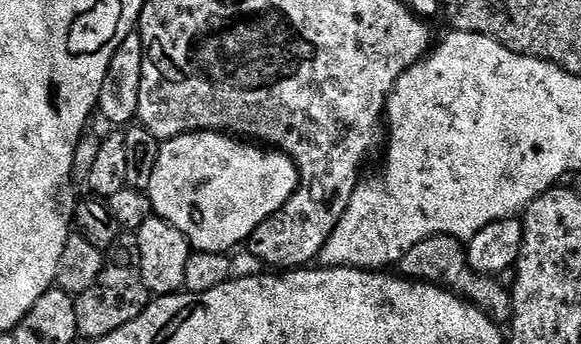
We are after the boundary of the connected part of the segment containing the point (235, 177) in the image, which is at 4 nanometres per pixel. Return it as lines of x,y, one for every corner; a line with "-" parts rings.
198,131
168,138
162,144
155,163
155,175
151,175
147,191
156,216
183,231
194,250
229,253
238,248
236,245
240,241
248,242
260,224
288,203
301,178
297,162
285,152
257,143
246,143
221,131

